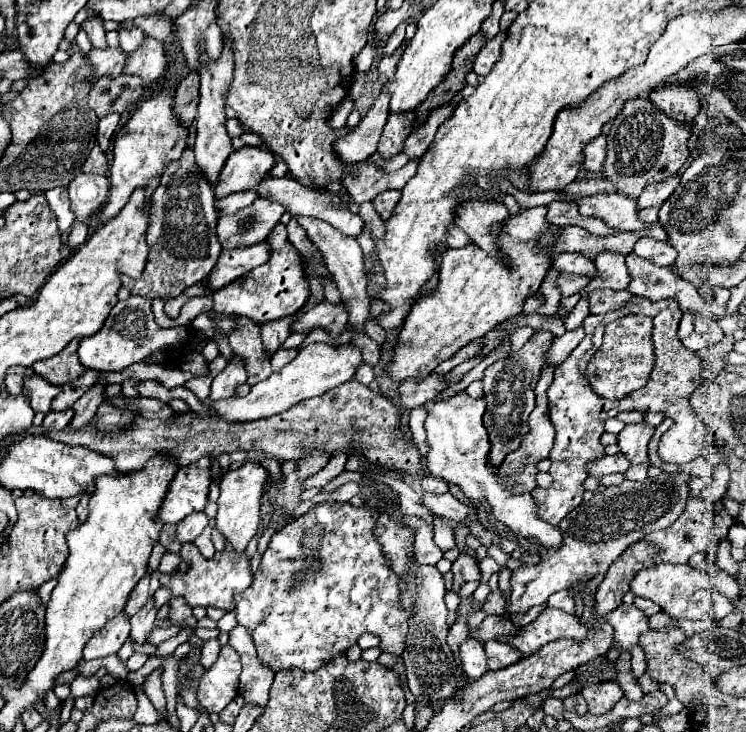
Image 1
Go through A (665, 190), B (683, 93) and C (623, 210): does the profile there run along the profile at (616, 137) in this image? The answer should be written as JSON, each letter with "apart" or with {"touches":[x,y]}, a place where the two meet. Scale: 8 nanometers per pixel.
{"A":{"touches":[656,181]},"B":{"touches":[665,112]},"C":{"touches":[626,195]}}

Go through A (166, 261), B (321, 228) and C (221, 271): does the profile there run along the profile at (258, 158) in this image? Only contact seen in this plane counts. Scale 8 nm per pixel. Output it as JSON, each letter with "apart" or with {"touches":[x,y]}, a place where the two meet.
{"A":{"touches":[214,191]},"B":"apart","C":"apart"}

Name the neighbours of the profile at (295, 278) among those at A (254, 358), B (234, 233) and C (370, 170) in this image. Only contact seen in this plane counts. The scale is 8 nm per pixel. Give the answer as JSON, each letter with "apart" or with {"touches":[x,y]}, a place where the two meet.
{"A":{"touches":[248,318]},"B":{"touches":[269,230]},"C":"apart"}

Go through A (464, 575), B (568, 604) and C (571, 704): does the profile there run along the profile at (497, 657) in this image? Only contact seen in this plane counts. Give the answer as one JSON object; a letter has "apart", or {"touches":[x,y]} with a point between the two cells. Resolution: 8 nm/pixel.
{"A":"apart","B":"apart","C":"apart"}

